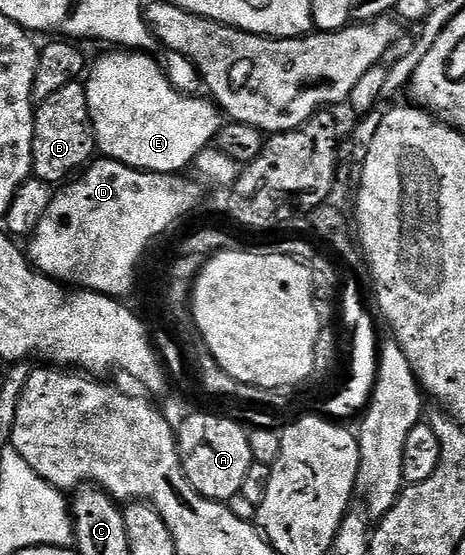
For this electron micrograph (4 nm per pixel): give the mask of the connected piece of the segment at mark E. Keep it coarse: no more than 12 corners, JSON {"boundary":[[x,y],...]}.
{"boundary":[[103,55],[85,79],[98,150],[186,172],[218,106],[158,58]]}

